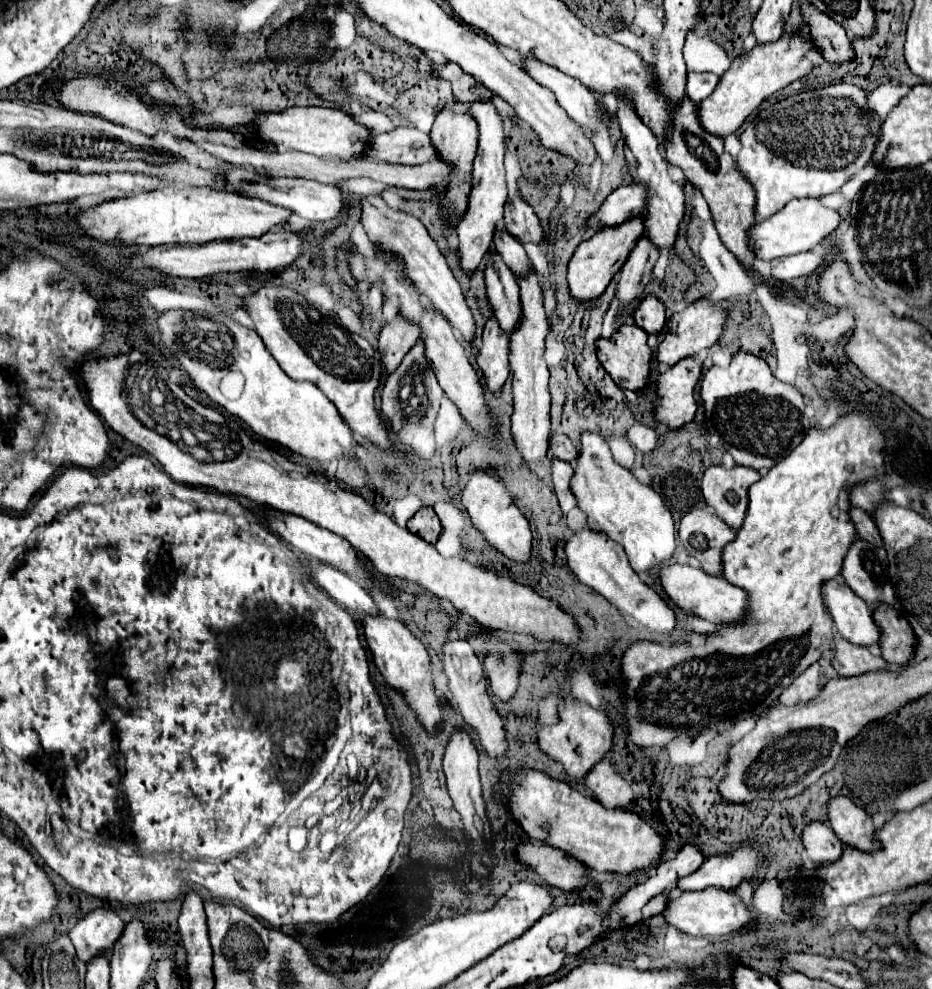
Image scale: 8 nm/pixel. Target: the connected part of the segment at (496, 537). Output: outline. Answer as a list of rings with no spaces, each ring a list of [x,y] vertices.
[[[475,472],[463,490],[463,508],[467,510],[473,526],[485,536],[489,544],[493,544],[499,552],[515,562],[527,562],[531,554],[531,530],[525,516],[513,502],[511,492],[485,472]]]

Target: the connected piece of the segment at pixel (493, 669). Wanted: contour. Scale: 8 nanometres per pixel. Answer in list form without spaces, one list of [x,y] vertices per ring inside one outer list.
[[[499,640],[493,644],[491,654],[485,658],[485,674],[489,680],[489,692],[501,700],[513,698],[519,686],[519,666],[521,656],[513,654],[509,644]]]

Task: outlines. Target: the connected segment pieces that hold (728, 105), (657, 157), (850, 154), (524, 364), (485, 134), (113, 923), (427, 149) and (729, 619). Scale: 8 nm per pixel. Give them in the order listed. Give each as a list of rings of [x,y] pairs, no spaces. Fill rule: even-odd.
[[[797,28],[789,34],[785,32],[777,42],[759,44],[753,50],[737,56],[731,68],[721,76],[721,82],[717,84],[715,92],[699,104],[699,118],[705,130],[715,136],[727,136],[737,132],[737,128],[745,122],[745,118],[763,100],[767,100],[773,92],[789,86],[791,82],[807,76],[813,70],[811,60],[805,58],[809,50],[817,50],[811,36],[803,34],[801,28]]]
[[[619,98],[617,118],[621,124],[623,138],[625,138],[625,156],[627,156],[629,166],[633,168],[633,178],[637,182],[643,182],[649,188],[647,214],[645,214],[647,236],[651,236],[651,242],[657,248],[673,248],[673,244],[677,240],[677,232],[679,232],[679,222],[683,220],[683,214],[685,214],[683,188],[677,182],[673,182],[667,172],[669,166],[665,160],[665,150],[659,144],[659,138],[643,124],[643,120],[637,116],[633,106],[627,104],[627,100],[623,100],[623,98]]]
[[[839,82],[817,90],[805,90],[761,110],[741,134],[741,152],[737,156],[739,170],[751,180],[757,192],[757,220],[767,220],[793,198],[825,196],[841,190],[841,186],[871,162],[883,118],[867,108],[867,92],[859,86]]]
[[[529,274],[525,280],[519,280],[521,302],[523,302],[523,320],[519,328],[511,334],[511,354],[509,364],[513,372],[513,394],[515,394],[515,412],[511,416],[511,432],[517,442],[519,452],[525,456],[531,472],[537,468],[537,458],[541,458],[549,446],[549,368],[543,360],[545,336],[549,332],[549,320],[543,308],[543,296],[535,274]]]
[[[475,102],[469,108],[469,114],[479,124],[479,148],[477,158],[473,162],[473,188],[467,202],[467,212],[457,224],[457,238],[459,238],[459,266],[465,274],[473,274],[489,250],[493,242],[493,234],[497,230],[497,224],[503,220],[503,208],[507,204],[507,186],[505,186],[505,168],[503,168],[503,156],[505,156],[505,144],[503,144],[503,120],[497,114],[495,106],[491,102]]]
[[[99,908],[79,920],[79,924],[69,932],[69,938],[77,950],[77,958],[87,964],[95,956],[107,954],[123,934],[123,928],[125,924],[115,912]]]
[[[395,128],[371,136],[369,156],[391,164],[423,164],[437,156],[431,136],[417,128]]]
[[[671,564],[661,570],[661,580],[663,580],[663,588],[671,596],[671,600],[687,612],[693,612],[693,614],[697,614],[709,622],[717,622],[717,624],[741,624],[745,620],[747,592],[743,592],[743,588],[739,588],[735,584],[731,586],[731,582],[727,582],[721,576],[705,574],[701,568],[693,568],[693,566]]]

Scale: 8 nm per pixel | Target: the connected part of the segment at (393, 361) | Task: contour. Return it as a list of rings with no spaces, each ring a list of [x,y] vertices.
[[[401,314],[393,318],[393,322],[385,324],[379,334],[379,352],[381,360],[387,366],[387,372],[393,372],[403,356],[411,350],[411,346],[419,340],[419,326],[411,320],[405,320]]]

